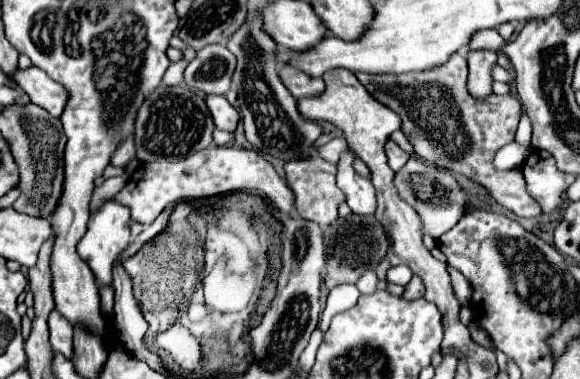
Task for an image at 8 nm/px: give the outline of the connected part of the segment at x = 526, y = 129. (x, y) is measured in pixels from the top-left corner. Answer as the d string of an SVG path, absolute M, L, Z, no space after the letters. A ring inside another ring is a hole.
M522 115L518 124L518 131L514 141L520 145L530 145L530 135L532 135L532 127L530 127L530 119L526 115Z

